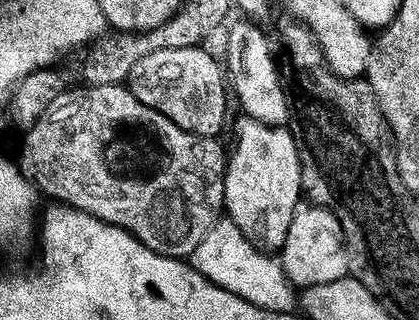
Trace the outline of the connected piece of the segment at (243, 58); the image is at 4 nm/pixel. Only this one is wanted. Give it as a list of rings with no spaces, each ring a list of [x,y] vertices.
[[[252,21],[229,24],[230,40],[226,43],[225,68],[238,97],[238,103],[251,119],[260,121],[269,127],[287,126],[286,118],[290,115],[290,103],[286,100],[286,91],[282,88],[282,79],[278,76],[278,67],[274,64],[274,55],[270,52],[270,43],[266,40],[263,29]]]

